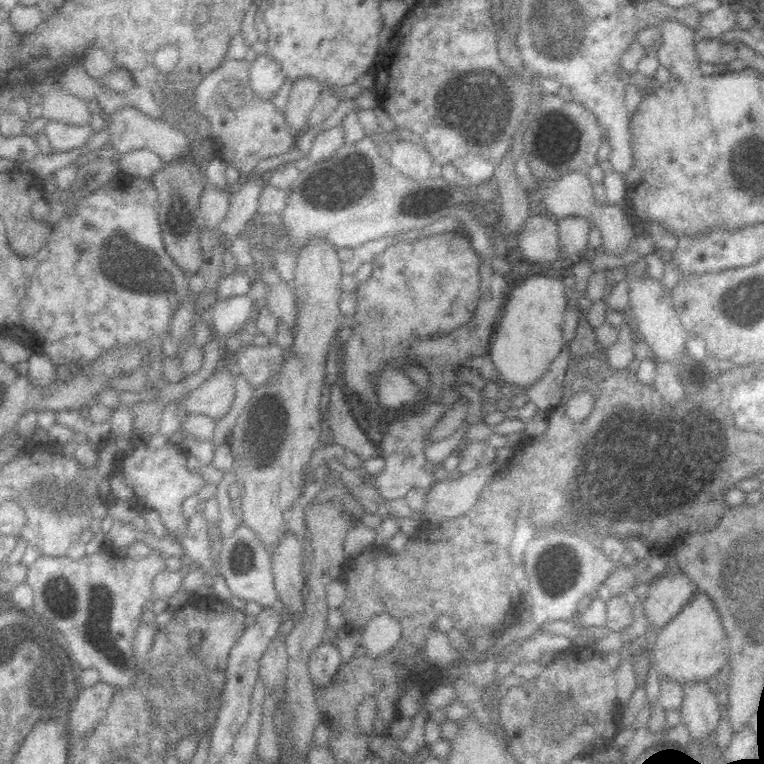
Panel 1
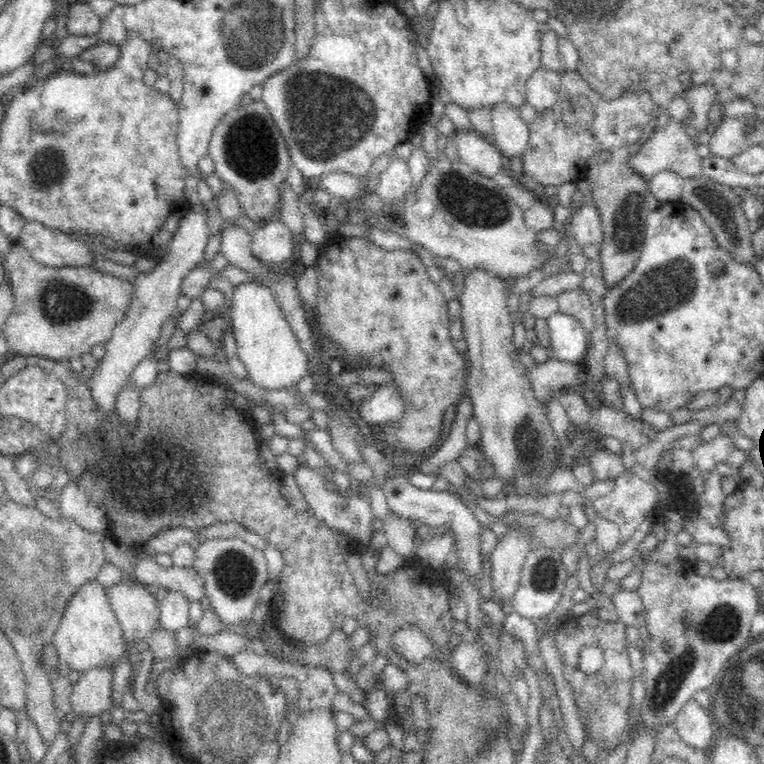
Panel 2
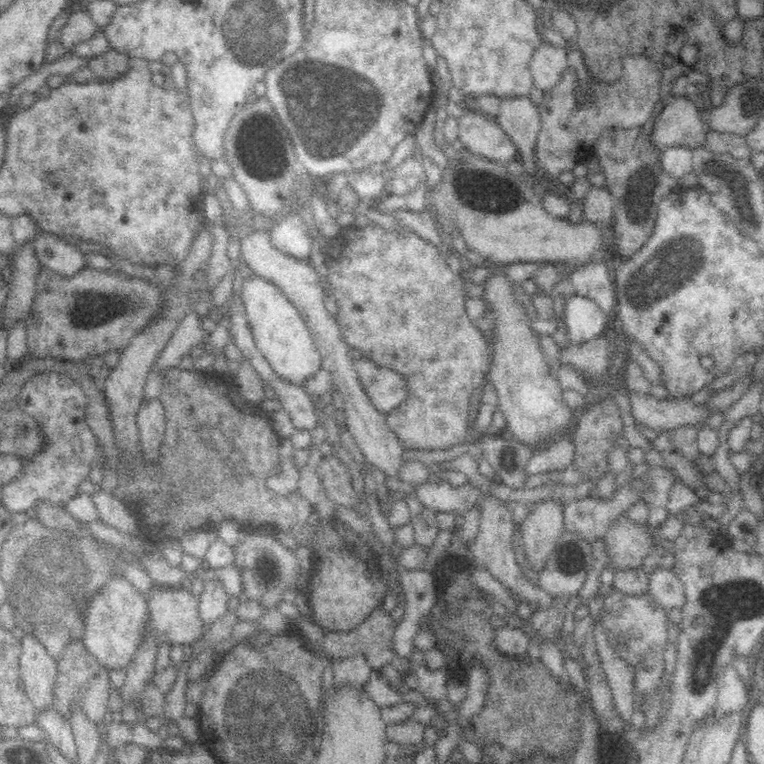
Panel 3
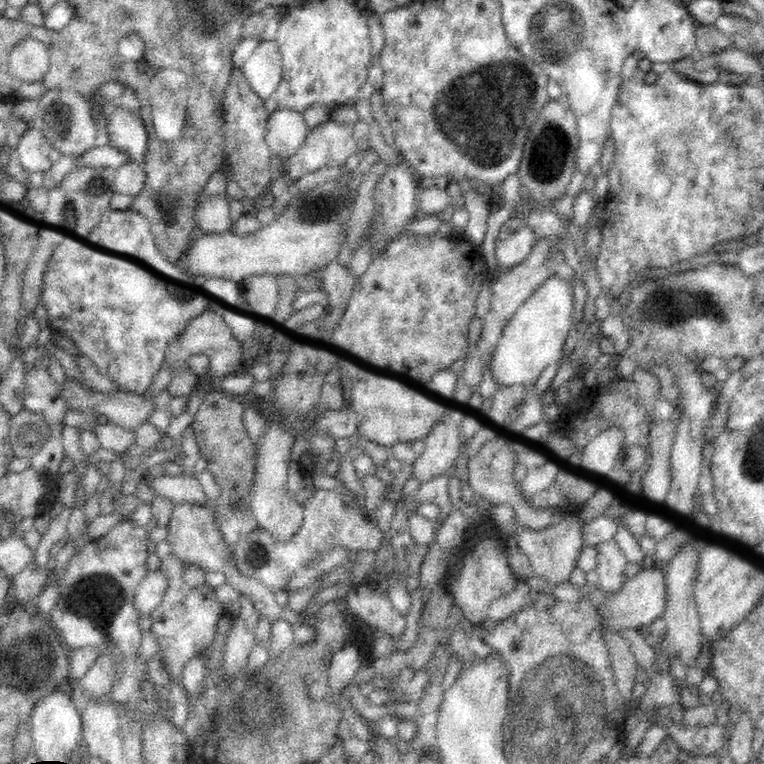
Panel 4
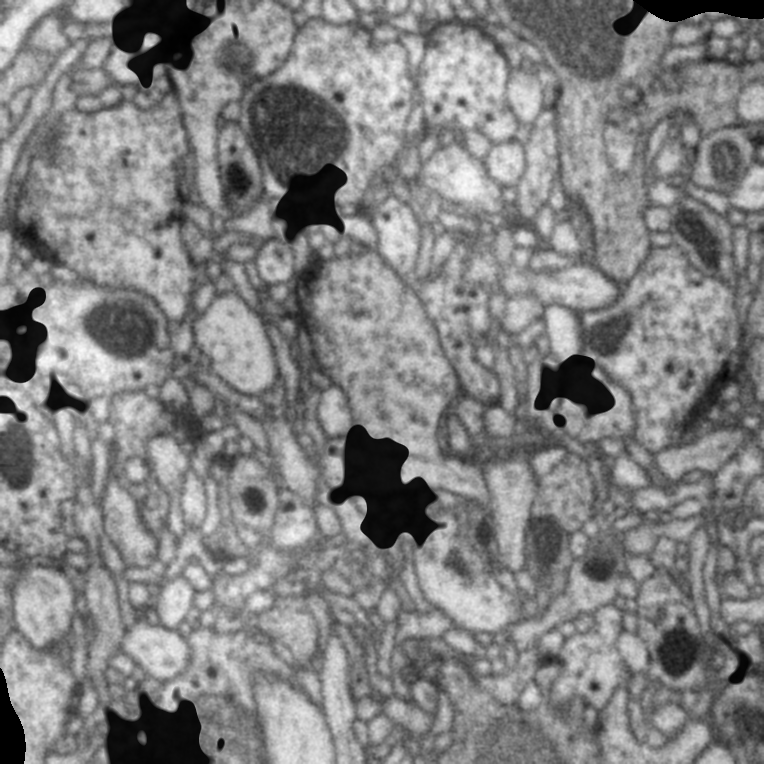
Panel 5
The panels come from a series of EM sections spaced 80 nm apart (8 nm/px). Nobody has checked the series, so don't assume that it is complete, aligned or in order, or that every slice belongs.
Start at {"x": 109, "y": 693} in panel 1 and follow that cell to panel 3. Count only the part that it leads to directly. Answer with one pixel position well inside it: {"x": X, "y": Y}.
{"x": 732, "y": 696}

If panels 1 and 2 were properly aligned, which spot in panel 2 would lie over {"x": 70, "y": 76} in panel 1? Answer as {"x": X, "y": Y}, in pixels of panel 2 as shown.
{"x": 738, "y": 99}

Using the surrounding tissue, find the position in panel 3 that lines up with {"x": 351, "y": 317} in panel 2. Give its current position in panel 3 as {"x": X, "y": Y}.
{"x": 368, "y": 309}

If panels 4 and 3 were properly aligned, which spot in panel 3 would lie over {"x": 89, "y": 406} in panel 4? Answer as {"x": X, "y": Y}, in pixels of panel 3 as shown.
{"x": 733, "y": 411}

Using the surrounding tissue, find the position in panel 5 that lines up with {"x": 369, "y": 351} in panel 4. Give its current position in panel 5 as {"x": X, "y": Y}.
{"x": 407, "y": 372}

